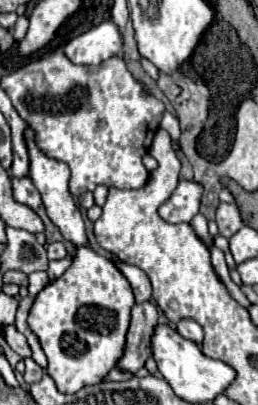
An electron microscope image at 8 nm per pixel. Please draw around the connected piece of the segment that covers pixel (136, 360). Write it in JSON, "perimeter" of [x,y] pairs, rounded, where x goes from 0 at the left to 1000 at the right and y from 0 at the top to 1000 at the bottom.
{"perimeter":[[[581,743],[527,748],[512,758],[512,793],[488,832],[488,862],[473,886],[457,891],[457,906],[527,921],[558,906],[566,886],[589,877],[581,867],[581,827],[612,793],[612,768]]]}

